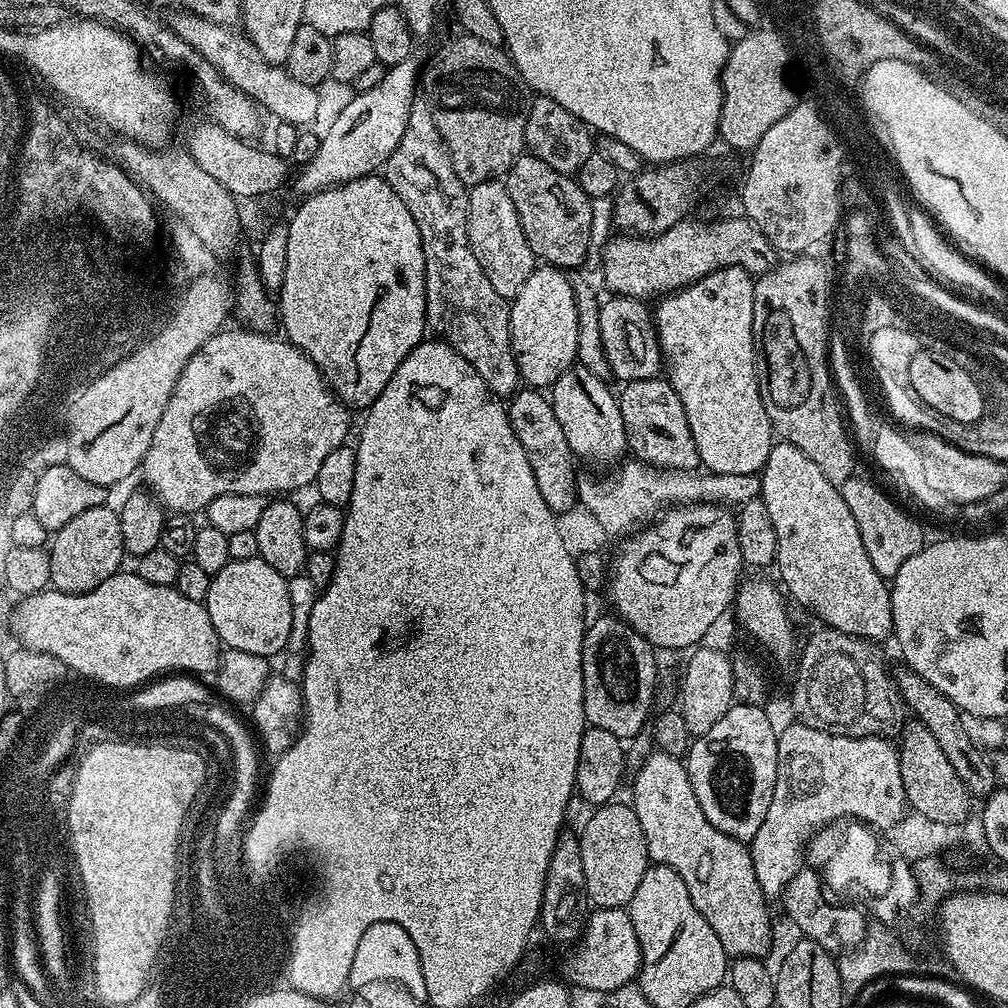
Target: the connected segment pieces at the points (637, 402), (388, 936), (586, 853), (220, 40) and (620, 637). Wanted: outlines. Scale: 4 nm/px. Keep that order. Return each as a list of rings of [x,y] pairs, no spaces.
[[[664,378],[630,380],[621,388],[624,389],[619,389],[618,399],[626,426],[628,452],[654,468],[697,471],[701,467],[698,446],[694,446],[694,434],[690,434],[682,398],[678,398],[671,383]]]
[[[371,921],[362,930],[362,951],[358,959],[350,962],[350,974],[346,978],[346,989],[389,988],[394,984],[401,994],[424,996],[423,983],[418,982],[420,962],[414,947],[414,938],[406,934],[404,925],[399,921]]]
[[[620,803],[599,805],[593,811],[596,813],[585,822],[584,829],[578,832],[582,854],[582,874],[586,878],[586,894],[596,908],[627,909],[628,904],[634,898],[634,890],[638,890],[638,885],[642,883],[642,874],[646,874],[646,870],[650,867],[646,834],[642,834],[642,822],[638,822],[638,814],[632,808],[631,803]]]
[[[173,11],[170,26],[187,42],[193,50],[202,54],[210,66],[219,70],[236,88],[252,97],[265,113],[273,112],[277,121],[297,126],[308,126],[320,112],[320,96],[315,87],[306,82],[298,82],[288,73],[287,67],[271,64],[252,45],[243,32],[221,28],[218,22],[210,22],[193,12]]]
[[[615,614],[607,615],[598,617],[593,624],[591,621],[584,629],[584,718],[591,727],[610,730],[610,734],[628,742],[633,736],[645,731],[654,712],[652,699],[656,696],[657,653],[653,645],[627,622]]]

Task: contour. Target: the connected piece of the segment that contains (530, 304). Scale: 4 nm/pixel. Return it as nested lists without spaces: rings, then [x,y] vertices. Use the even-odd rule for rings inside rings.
[[[538,266],[530,274],[530,278],[526,278],[526,286],[518,290],[516,299],[511,301],[508,321],[512,331],[512,352],[516,356],[520,379],[529,388],[551,389],[552,383],[562,378],[564,371],[577,363],[578,306],[575,305],[573,281],[568,276],[567,271],[551,266]]]

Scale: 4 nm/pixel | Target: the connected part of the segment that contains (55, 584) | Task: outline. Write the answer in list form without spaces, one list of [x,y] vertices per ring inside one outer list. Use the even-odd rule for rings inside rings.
[[[112,506],[82,510],[78,518],[70,518],[66,526],[54,533],[48,553],[51,587],[55,591],[82,594],[94,590],[94,586],[102,586],[106,578],[121,571],[123,564],[120,563],[126,560],[119,511]]]

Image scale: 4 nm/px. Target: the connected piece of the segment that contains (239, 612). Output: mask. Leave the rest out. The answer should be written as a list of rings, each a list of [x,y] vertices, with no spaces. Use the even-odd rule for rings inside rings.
[[[259,556],[246,562],[229,560],[223,570],[212,577],[212,590],[206,601],[210,622],[214,626],[221,645],[228,648],[246,650],[246,654],[258,654],[275,658],[288,644],[292,636],[292,596],[288,593],[289,581],[274,566],[270,566]]]

